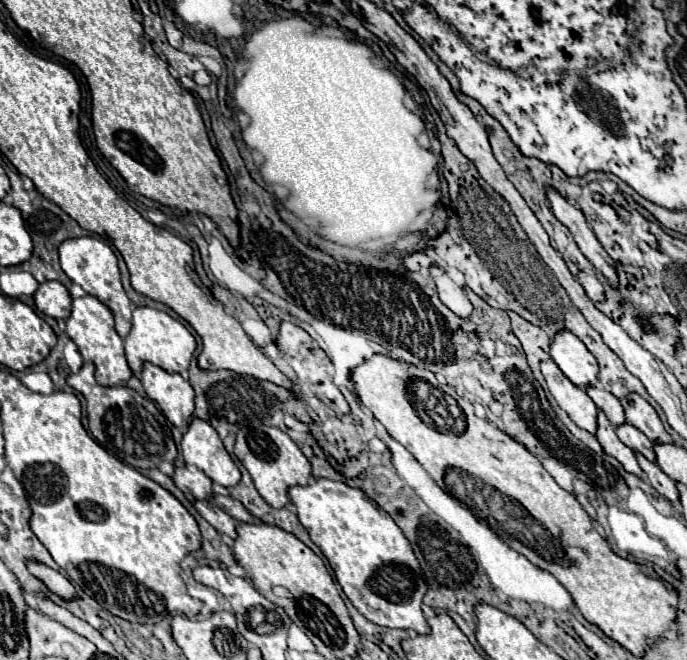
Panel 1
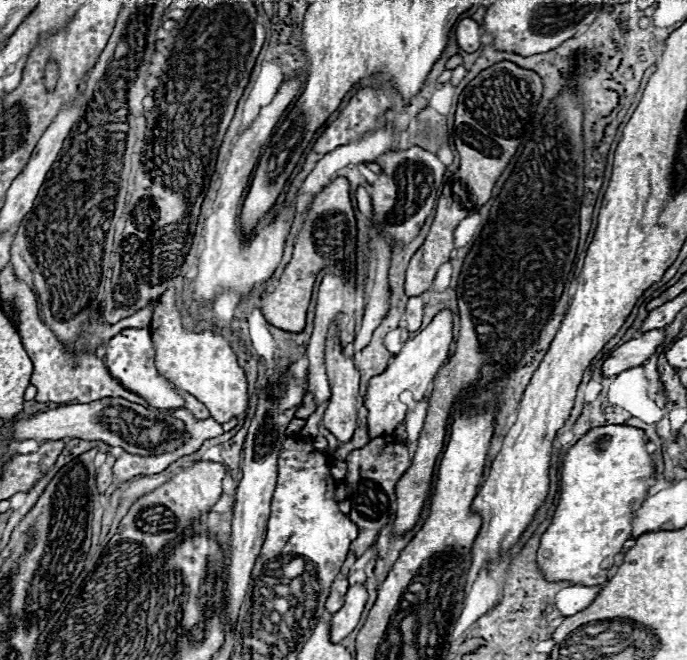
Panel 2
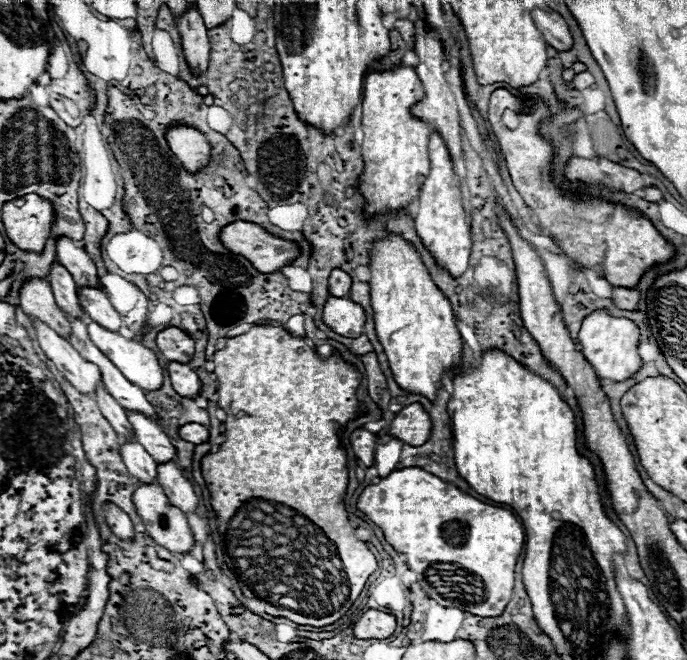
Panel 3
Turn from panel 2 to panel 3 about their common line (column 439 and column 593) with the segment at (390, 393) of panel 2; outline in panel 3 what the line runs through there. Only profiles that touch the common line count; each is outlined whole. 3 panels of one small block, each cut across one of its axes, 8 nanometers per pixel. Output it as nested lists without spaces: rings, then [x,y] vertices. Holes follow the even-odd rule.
[[[608,310],[594,312],[588,318],[584,318],[578,334],[578,346],[586,362],[594,368],[600,380],[612,380],[612,382],[624,382],[640,370],[642,360],[638,356],[638,340],[640,340],[638,326],[628,318],[608,316]]]

